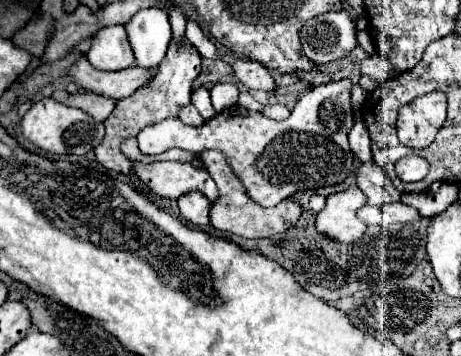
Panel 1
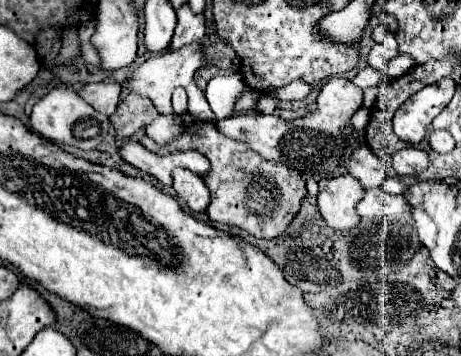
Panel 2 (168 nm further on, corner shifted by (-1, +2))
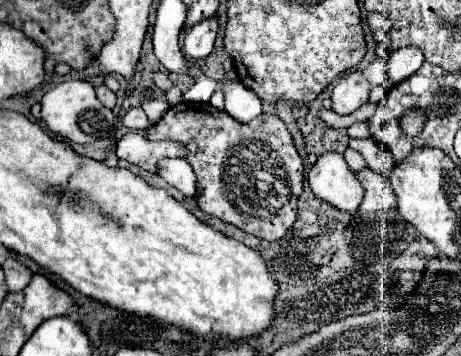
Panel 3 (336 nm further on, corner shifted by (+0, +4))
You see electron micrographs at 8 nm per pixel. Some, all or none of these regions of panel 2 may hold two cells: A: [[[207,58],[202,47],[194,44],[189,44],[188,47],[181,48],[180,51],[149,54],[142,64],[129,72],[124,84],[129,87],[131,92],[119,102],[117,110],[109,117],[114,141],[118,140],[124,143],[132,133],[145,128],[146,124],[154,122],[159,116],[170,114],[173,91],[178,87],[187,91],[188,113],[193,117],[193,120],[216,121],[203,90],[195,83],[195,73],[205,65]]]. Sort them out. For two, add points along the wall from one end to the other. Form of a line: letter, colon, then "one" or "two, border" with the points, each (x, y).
A: two, border (130, 93), (133, 92), (147, 97), (161, 115)

